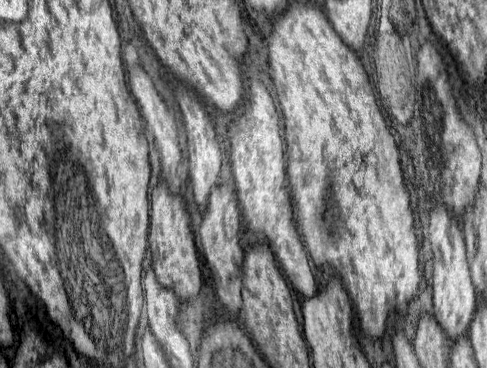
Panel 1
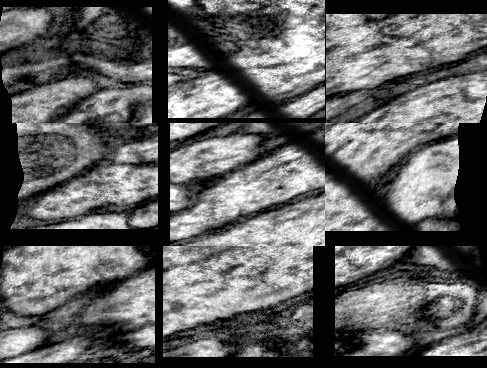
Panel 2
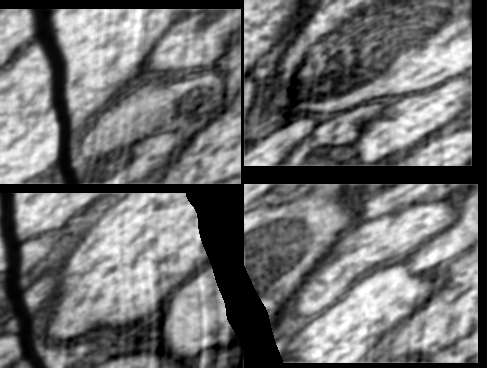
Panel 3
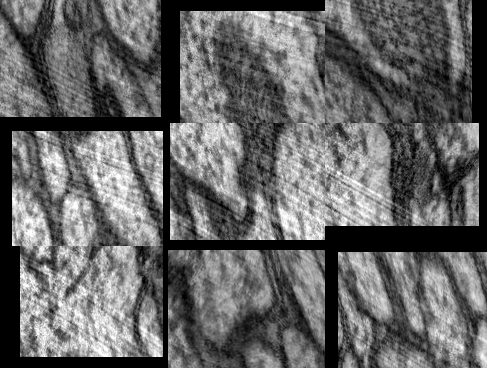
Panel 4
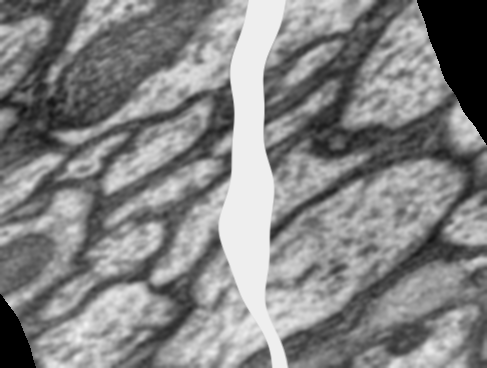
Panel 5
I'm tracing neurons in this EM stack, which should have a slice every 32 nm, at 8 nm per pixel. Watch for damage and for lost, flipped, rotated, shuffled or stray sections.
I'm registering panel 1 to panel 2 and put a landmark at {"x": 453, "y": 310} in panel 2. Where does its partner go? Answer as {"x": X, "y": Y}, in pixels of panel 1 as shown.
{"x": 403, "y": 6}

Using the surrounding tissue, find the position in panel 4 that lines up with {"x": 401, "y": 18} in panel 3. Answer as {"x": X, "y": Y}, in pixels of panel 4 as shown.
{"x": 248, "y": 101}

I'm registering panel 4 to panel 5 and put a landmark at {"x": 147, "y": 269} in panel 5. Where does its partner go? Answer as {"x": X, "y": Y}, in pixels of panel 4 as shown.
{"x": 468, "y": 306}

